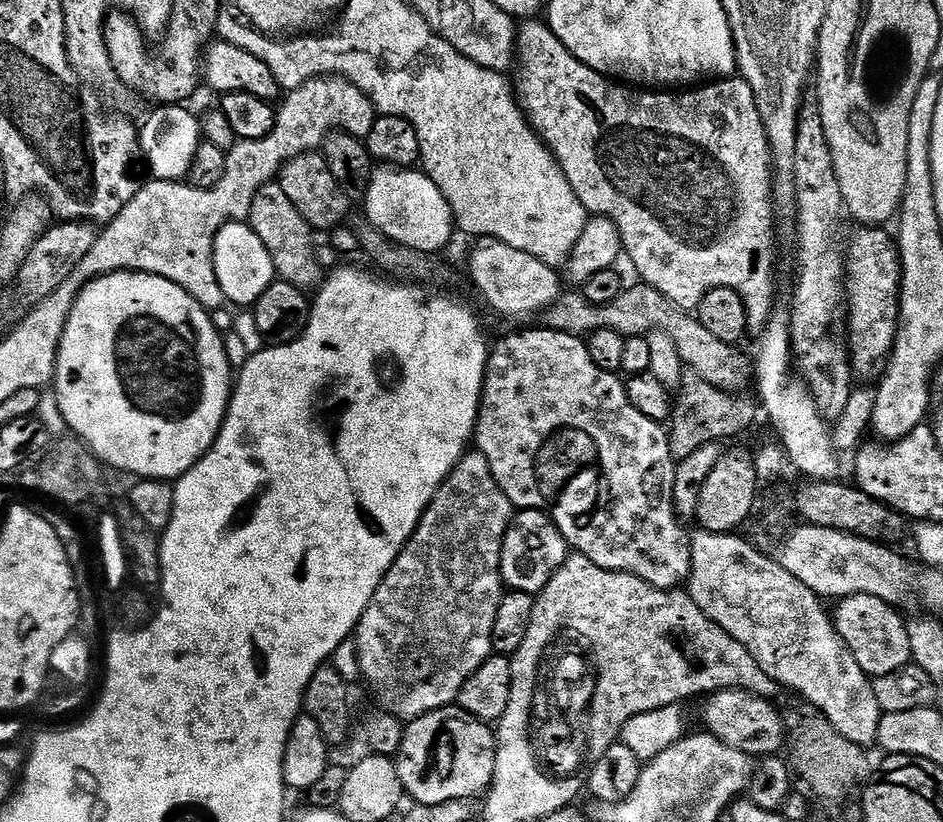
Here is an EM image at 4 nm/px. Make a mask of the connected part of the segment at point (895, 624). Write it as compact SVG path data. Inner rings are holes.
M858 594L845 596L834 608L836 633L844 639L844 645L854 654L858 666L870 678L890 674L912 660L910 638L905 617L900 617L890 605L884 601L883 595L871 596Z

